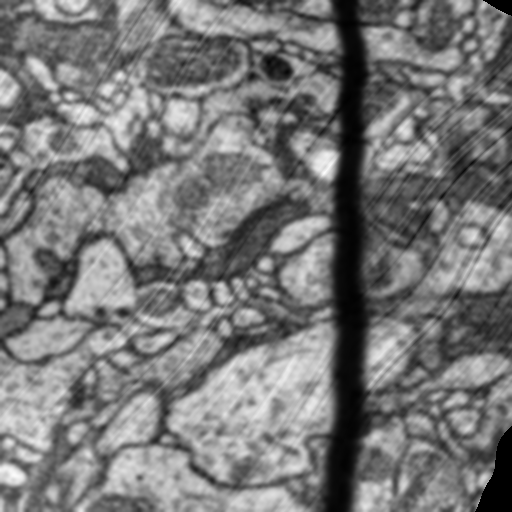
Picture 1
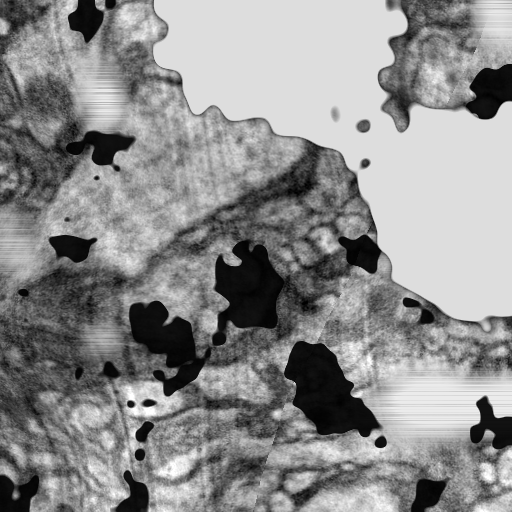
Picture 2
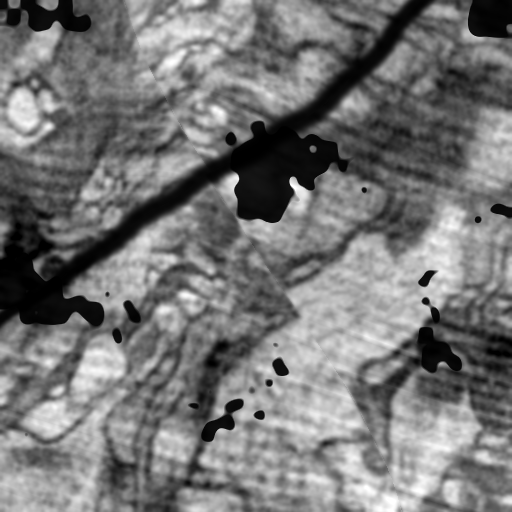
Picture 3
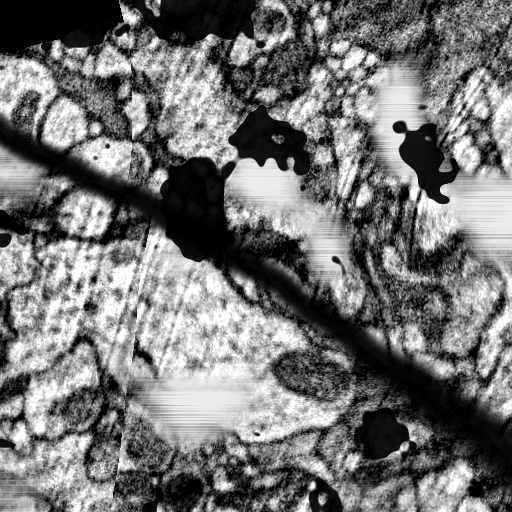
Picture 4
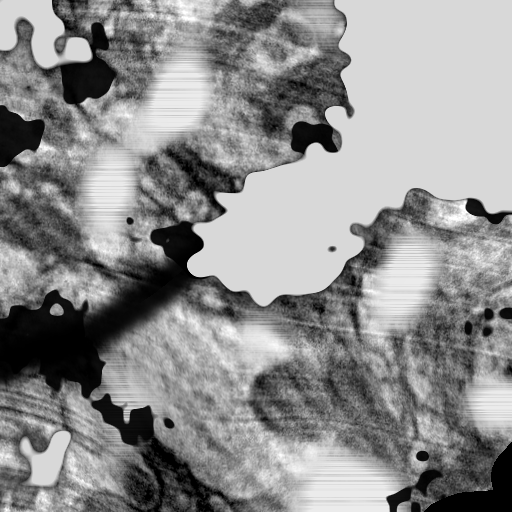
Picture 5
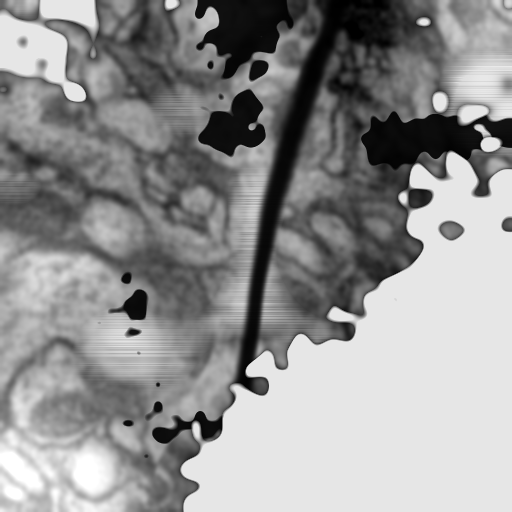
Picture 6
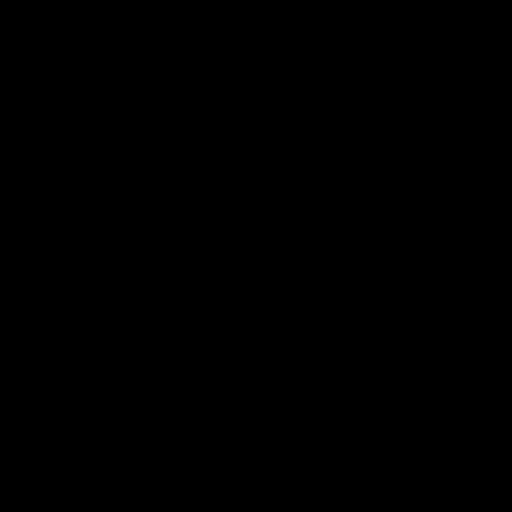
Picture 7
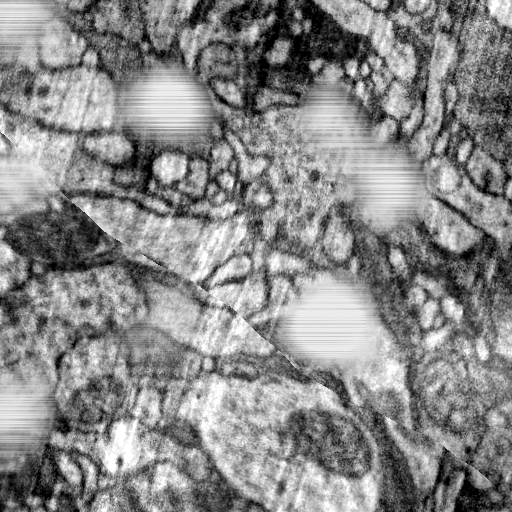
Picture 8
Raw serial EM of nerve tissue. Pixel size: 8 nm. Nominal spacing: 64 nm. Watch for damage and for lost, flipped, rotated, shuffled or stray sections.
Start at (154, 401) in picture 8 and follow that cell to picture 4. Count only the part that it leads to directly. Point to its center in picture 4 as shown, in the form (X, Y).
(138, 368)

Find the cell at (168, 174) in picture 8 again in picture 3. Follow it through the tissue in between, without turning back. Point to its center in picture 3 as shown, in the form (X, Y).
(167, 314)

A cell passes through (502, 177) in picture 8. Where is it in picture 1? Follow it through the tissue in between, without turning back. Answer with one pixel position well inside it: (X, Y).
(319, 6)

